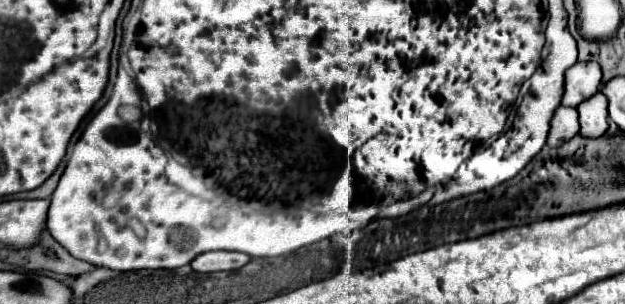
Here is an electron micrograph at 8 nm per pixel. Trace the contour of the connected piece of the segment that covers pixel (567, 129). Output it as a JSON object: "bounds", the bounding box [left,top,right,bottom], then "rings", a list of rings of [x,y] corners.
{"bounds":[548,106,580,146],"rings":[[[560,106],[550,124],[548,146],[562,146],[564,142],[572,140],[578,134],[578,130],[580,130],[580,124],[578,124],[576,108]]]}

